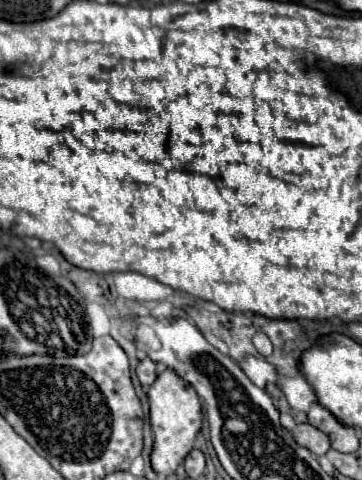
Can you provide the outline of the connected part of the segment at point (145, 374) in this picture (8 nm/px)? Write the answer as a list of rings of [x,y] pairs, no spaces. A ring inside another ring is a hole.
[[[145,357],[145,359],[141,359],[139,361],[139,365],[137,365],[137,377],[139,377],[139,381],[141,381],[141,385],[143,387],[149,387],[155,379],[157,379],[157,371],[155,371],[155,363],[149,359],[149,357]]]

